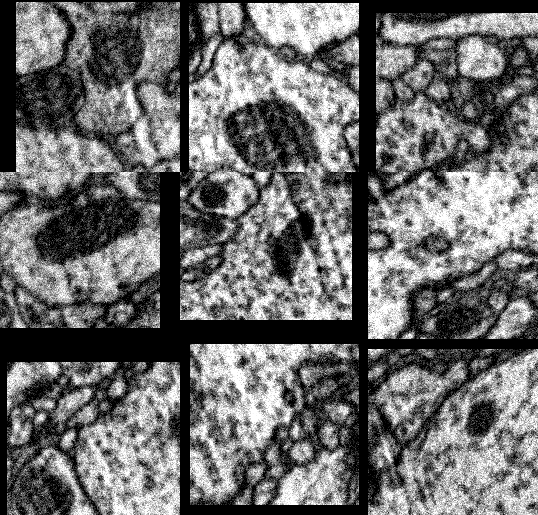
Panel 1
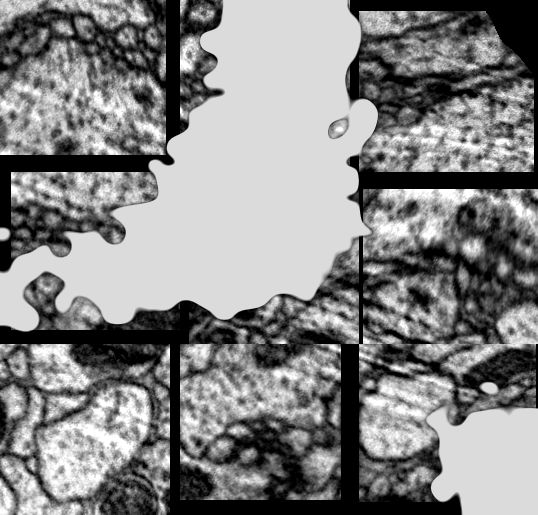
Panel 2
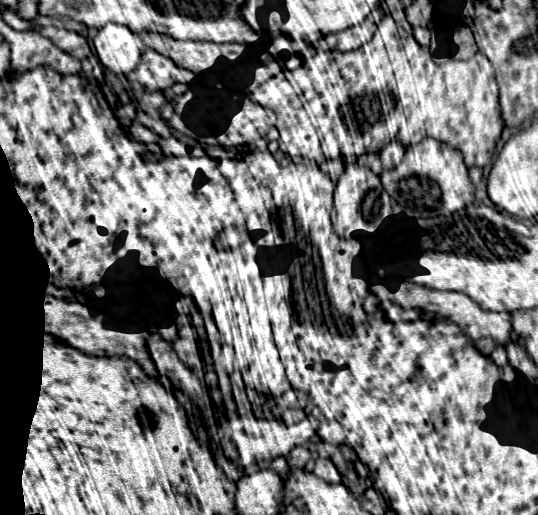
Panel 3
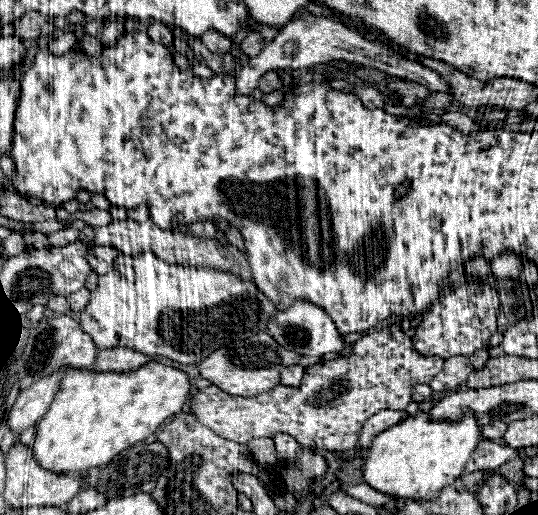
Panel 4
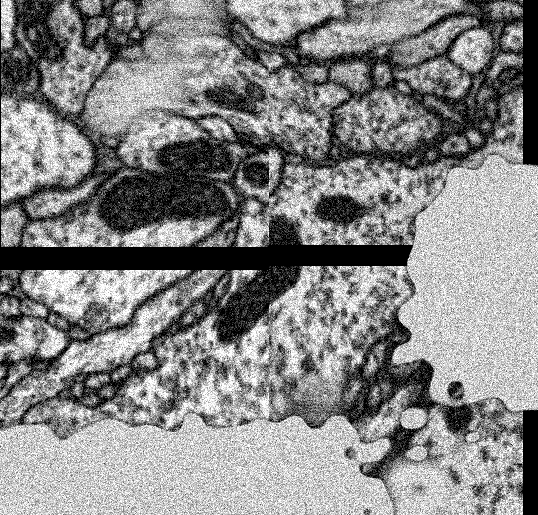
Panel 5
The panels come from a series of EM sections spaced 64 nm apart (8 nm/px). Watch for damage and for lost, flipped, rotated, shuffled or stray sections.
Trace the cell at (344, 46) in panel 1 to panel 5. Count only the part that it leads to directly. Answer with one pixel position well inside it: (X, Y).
(433, 42)

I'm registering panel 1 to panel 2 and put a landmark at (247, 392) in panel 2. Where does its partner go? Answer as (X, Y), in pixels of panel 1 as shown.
(199, 105)

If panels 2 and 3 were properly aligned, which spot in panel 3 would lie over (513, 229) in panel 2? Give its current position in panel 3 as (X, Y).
(103, 118)

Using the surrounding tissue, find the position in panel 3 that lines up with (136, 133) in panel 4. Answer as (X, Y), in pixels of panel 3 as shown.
(437, 434)

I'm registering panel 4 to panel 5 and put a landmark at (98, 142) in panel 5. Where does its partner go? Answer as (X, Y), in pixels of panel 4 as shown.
(190, 388)

